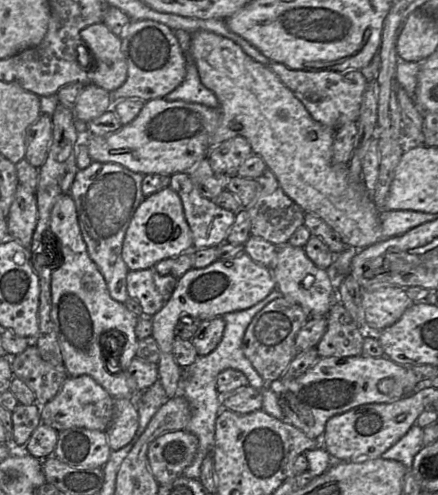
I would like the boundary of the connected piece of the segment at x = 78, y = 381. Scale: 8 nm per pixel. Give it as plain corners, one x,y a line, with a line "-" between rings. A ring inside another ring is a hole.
89,375
69,376
57,395
40,409
41,423
57,431
82,427
106,432
113,415
114,398

